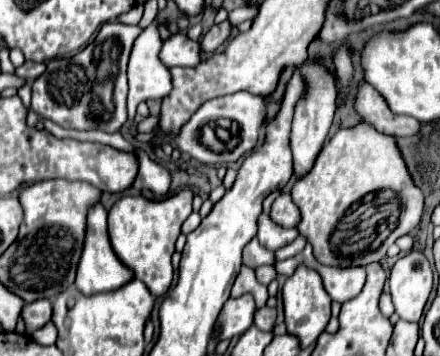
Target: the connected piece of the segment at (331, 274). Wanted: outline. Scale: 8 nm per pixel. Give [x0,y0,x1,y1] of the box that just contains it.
[276,246,366,302]

